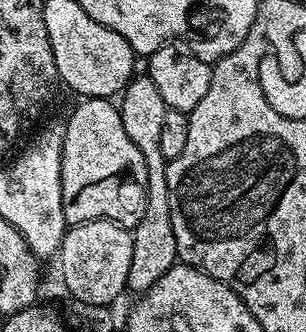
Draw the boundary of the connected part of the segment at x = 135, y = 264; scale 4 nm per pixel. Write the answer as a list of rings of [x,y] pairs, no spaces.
[[[137,75],[120,94],[119,108],[127,136],[131,138],[131,143],[135,143],[135,147],[139,147],[147,163],[147,199],[140,210],[142,213],[137,226],[132,226],[131,229],[131,271],[127,271],[128,288],[134,289],[134,294],[140,295],[146,293],[159,279],[163,279],[163,275],[167,275],[170,267],[179,261],[175,247],[175,227],[171,227],[171,203],[165,174],[167,162],[159,148],[159,131],[163,127],[163,115],[167,106],[163,103],[163,95],[159,95],[152,79],[148,75]]]

